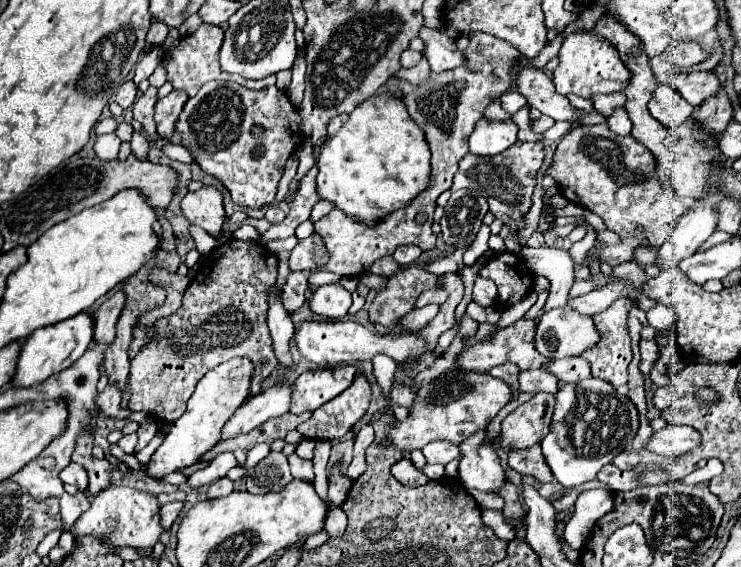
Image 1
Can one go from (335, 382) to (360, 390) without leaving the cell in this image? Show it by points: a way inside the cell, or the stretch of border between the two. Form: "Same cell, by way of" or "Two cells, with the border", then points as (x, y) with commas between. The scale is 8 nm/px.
Two cells, with the border (311, 413), (321, 408), (322, 404), (326, 404), (326, 402), (345, 392), (346, 388), (352, 385), (355, 375), (359, 372)

